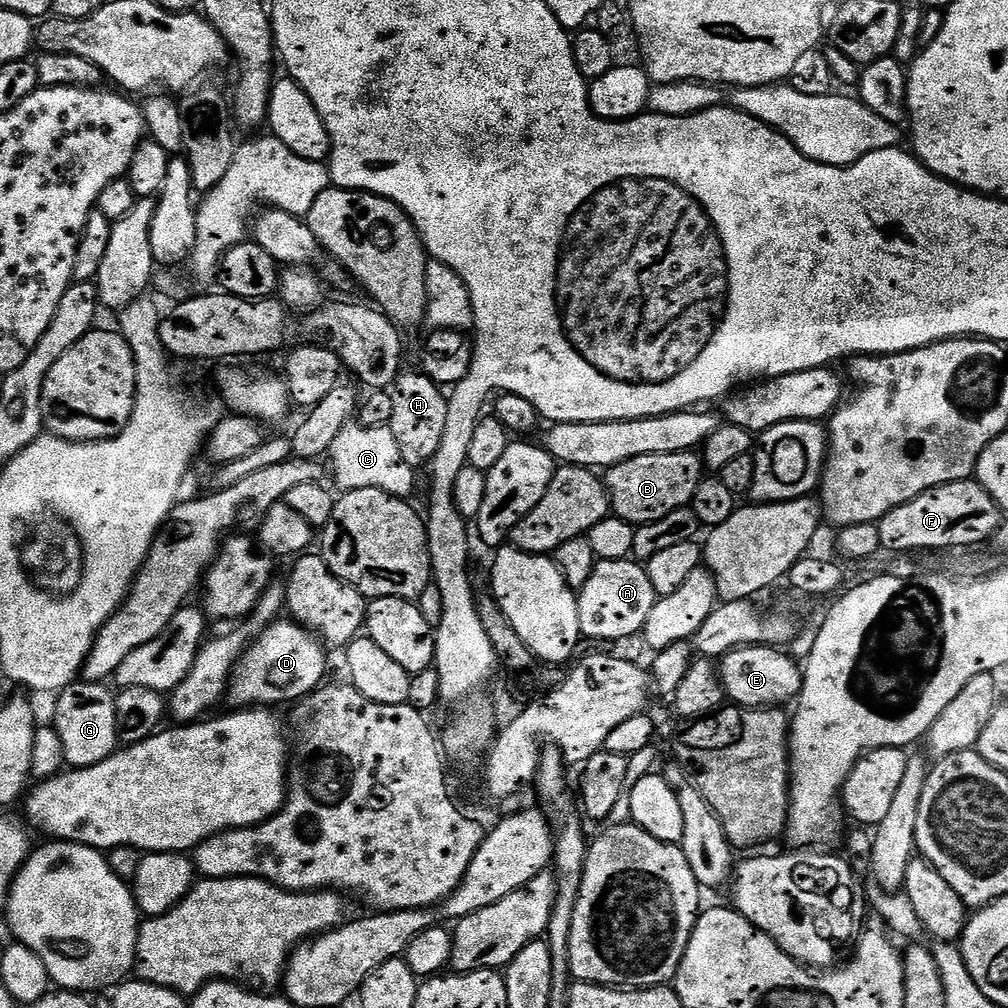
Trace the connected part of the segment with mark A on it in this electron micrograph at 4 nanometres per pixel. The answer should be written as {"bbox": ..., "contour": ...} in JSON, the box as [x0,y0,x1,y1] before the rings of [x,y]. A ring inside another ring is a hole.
{"bbox":[578,559,658,640],"contour":[[[635,559],[597,560],[596,569],[590,574],[586,586],[578,589],[578,622],[580,635],[592,640],[624,640],[627,636],[643,633],[646,618],[650,618],[650,610],[654,610],[658,597],[654,586],[650,586],[648,569]]]}

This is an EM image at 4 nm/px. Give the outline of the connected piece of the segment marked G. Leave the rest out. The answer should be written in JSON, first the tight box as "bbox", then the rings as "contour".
{"bbox":[54,682,117,769],"contour":[[[73,682],[59,693],[54,727],[62,738],[64,763],[73,769],[89,768],[117,751],[116,701],[100,682]]]}

